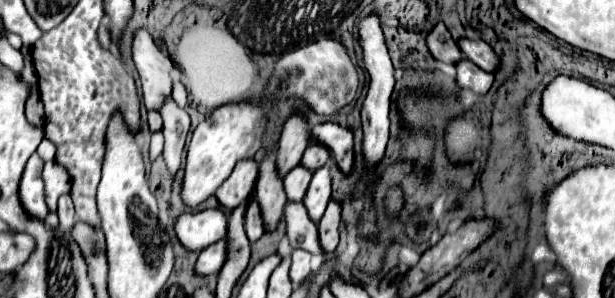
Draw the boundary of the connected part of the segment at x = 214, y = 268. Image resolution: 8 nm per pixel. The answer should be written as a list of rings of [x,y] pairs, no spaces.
[[[219,240],[211,246],[207,246],[205,250],[199,252],[199,258],[197,258],[197,264],[195,264],[195,272],[201,274],[201,276],[211,276],[215,272],[219,272],[225,264],[225,256],[227,256],[227,240]]]

